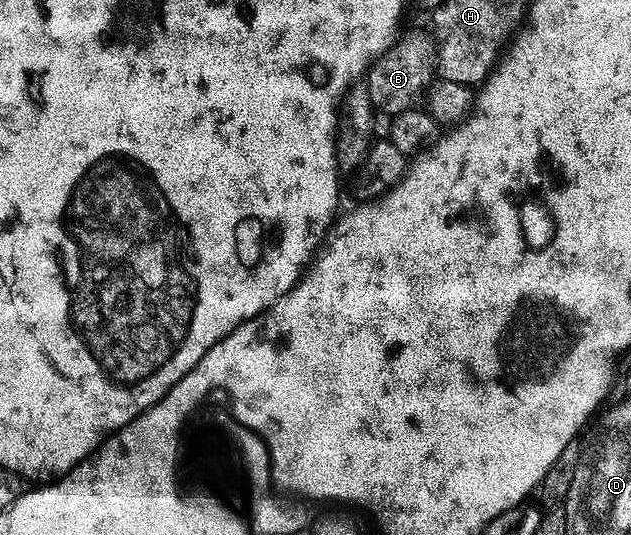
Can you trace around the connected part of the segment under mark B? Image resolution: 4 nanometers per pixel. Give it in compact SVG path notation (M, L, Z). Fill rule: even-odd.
M427 34L399 37L393 48L370 68L364 79L364 88L377 113L395 116L413 110L419 105L418 97L430 90L438 74L438 48L435 39Z

